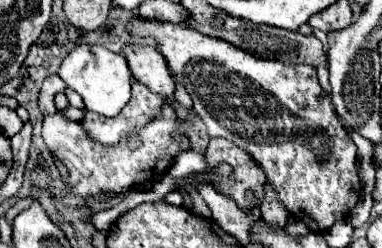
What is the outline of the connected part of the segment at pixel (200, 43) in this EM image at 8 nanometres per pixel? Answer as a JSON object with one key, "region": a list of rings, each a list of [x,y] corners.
{"region":[[[134,16],[128,20],[126,28],[134,38],[156,38],[158,50],[166,58],[172,74],[192,96],[194,110],[204,120],[208,136],[226,138],[248,152],[262,166],[268,182],[278,192],[278,200],[288,208],[294,220],[304,222],[312,232],[324,232],[354,208],[358,192],[362,192],[356,170],[356,144],[338,120],[328,94],[320,88],[314,68],[304,64],[284,66],[276,60],[256,58],[226,40],[200,34],[186,24]]]}

